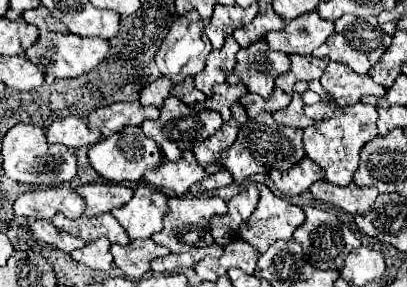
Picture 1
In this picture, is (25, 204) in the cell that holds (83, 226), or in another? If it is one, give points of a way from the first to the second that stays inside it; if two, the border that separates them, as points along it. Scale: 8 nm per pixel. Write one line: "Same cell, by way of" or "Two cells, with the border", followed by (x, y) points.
Two cells, with the border (52, 220), (54, 215), (59, 212), (65, 213), (68, 219), (73, 220), (78, 219), (78, 217), (84, 214)

